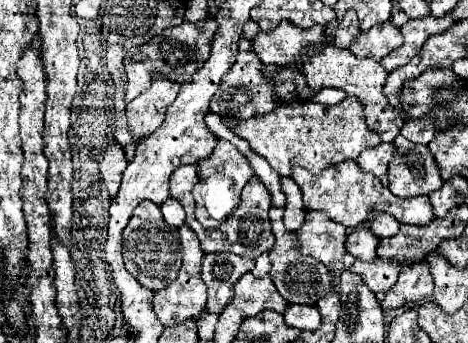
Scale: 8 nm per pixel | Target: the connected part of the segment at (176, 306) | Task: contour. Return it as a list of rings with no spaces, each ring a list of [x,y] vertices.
[[[182,224],[178,228],[178,232],[180,232],[180,242],[182,242],[182,268],[174,282],[170,282],[166,288],[162,288],[154,294],[154,312],[158,314],[158,320],[164,326],[178,326],[178,324],[186,322],[188,318],[198,318],[198,314],[202,312],[202,308],[206,304],[206,284],[200,278],[200,264],[202,264],[204,252],[200,250],[198,238],[190,230],[190,226]]]

